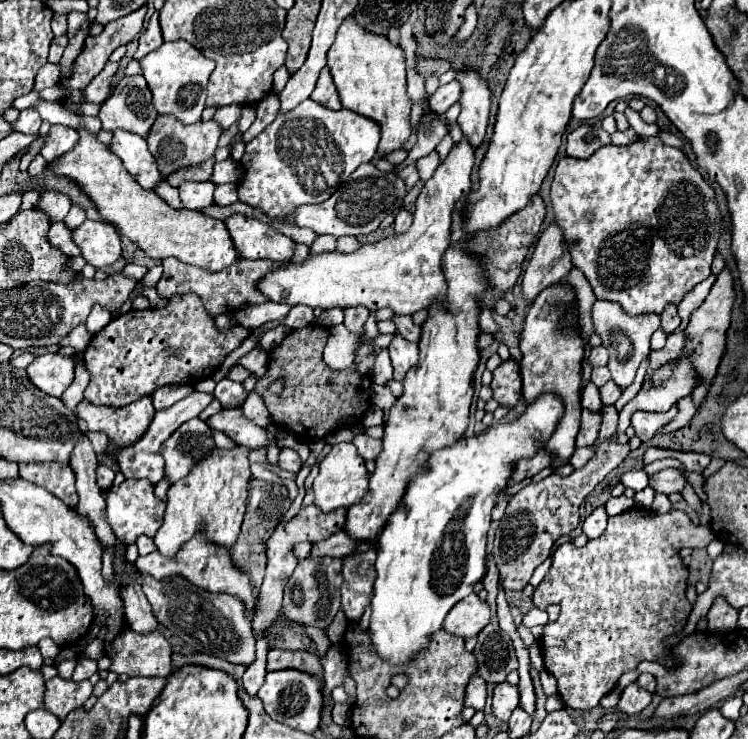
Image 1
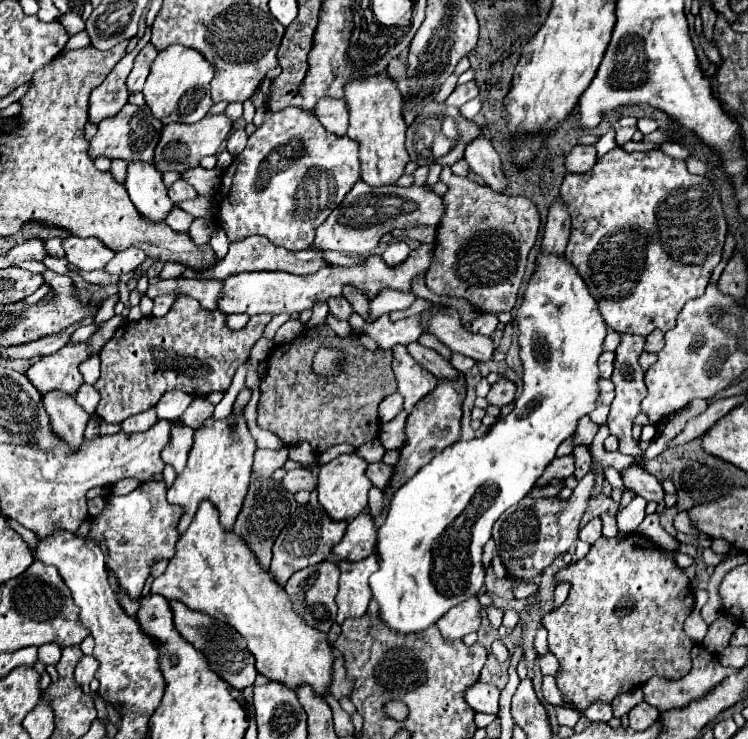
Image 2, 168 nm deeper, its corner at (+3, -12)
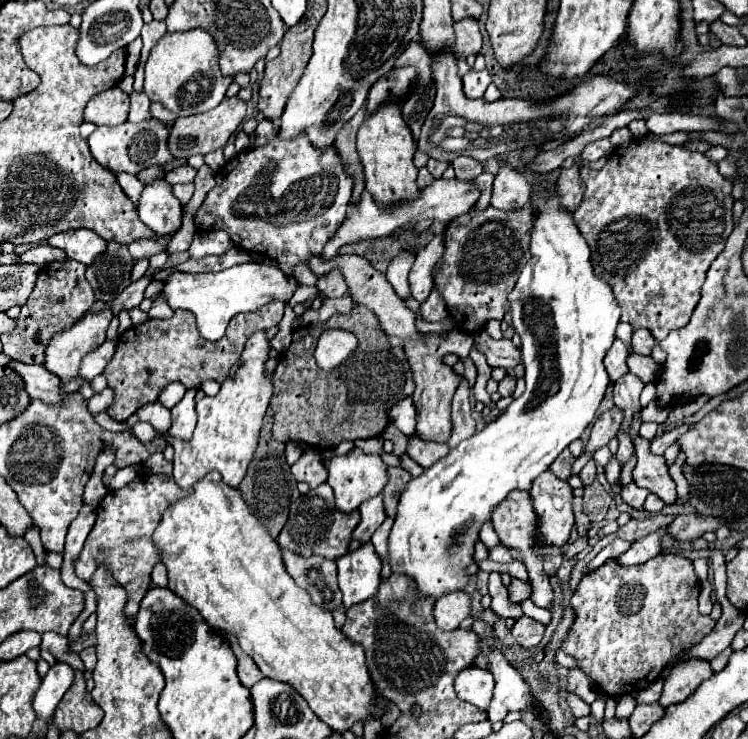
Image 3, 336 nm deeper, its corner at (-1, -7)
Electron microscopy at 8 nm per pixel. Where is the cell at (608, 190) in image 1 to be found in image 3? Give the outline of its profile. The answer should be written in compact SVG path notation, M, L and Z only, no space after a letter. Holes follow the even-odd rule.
M635 137L629 145L617 147L601 171L583 165L581 175L587 189L573 215L591 247L595 275L613 287L621 307L621 321L629 323L633 331L647 329L657 341L663 341L671 331L687 325L699 303L707 267L723 251L723 243L731 235L731 181L703 153L693 153L681 145L669 145L651 137Z

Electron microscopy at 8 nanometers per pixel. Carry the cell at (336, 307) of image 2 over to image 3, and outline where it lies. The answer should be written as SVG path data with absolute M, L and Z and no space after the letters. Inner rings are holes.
M339 269L329 271L327 275L317 279L317 289L325 295L325 297L343 297L347 293L347 283L343 279L343 273Z

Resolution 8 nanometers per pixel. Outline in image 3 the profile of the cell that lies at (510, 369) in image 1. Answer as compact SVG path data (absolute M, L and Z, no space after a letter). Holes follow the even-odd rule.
M507 373L507 377L499 383L499 395L501 397L509 397L509 395L513 395L513 391L515 391L515 375L513 373Z

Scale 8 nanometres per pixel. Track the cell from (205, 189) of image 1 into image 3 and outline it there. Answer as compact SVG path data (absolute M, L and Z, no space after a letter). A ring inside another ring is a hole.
M183 165L183 167L177 167L169 173L165 173L165 181L171 183L171 185L177 185L177 183L191 183L195 179L195 169L189 167L189 165Z

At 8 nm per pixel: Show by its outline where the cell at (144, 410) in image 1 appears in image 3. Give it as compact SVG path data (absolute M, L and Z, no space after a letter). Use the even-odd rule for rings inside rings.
M159 401L155 403L147 403L137 411L139 421L147 421L153 425L155 431L159 433L167 433L171 427L171 413L167 407L163 407Z

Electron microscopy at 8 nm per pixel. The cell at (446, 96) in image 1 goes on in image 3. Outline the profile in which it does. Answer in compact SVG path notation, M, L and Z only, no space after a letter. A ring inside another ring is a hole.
M487 69L483 71L469 71L465 77L463 77L463 91L467 97L475 99L475 97L483 97L485 89L489 87L491 83L491 75Z

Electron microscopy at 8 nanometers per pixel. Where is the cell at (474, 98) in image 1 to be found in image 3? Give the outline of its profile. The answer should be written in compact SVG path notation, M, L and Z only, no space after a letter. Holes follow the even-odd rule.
M503 165L495 175L491 205L501 211L515 211L529 205L529 199L531 199L531 185L527 183L527 177Z

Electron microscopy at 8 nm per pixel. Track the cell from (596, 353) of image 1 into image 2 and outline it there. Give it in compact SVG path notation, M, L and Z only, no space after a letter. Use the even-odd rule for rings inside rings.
M603 352L603 354L599 356L597 366L599 366L599 376L601 376L601 378L611 378L613 360L615 360L615 354L613 354L613 352Z

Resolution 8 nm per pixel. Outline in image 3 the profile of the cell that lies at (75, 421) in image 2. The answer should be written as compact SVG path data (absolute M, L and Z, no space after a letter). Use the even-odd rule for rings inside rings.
M11 361L9 367L19 373L19 377L25 383L25 391L31 399L41 399L49 405L59 403L59 399L67 397L61 393L61 379L47 371L43 365L27 365L21 361Z

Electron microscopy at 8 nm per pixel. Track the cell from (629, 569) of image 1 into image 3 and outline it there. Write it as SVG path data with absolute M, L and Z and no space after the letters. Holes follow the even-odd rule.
M657 555L647 563L635 567L621 567L615 561L607 561L599 569L591 571L579 583L571 597L571 605L577 613L569 637L563 641L563 651L579 661L579 669L585 671L601 693L627 695L645 689L653 683L667 663L699 643L715 627L709 615L701 615L697 609L699 579L689 559L679 555Z

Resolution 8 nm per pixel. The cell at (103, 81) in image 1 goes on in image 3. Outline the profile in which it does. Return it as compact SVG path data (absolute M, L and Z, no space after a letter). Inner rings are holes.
M119 87L111 91L103 91L91 99L85 111L85 121L95 125L121 125L127 121L129 115L129 95L125 95Z

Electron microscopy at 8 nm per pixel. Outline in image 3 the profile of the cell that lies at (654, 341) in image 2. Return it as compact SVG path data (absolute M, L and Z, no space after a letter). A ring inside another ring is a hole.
M643 329L633 331L633 337L631 337L631 349L633 349L633 353L651 355L651 349L653 349L655 343L657 341L655 341L655 337L649 331L643 331Z

